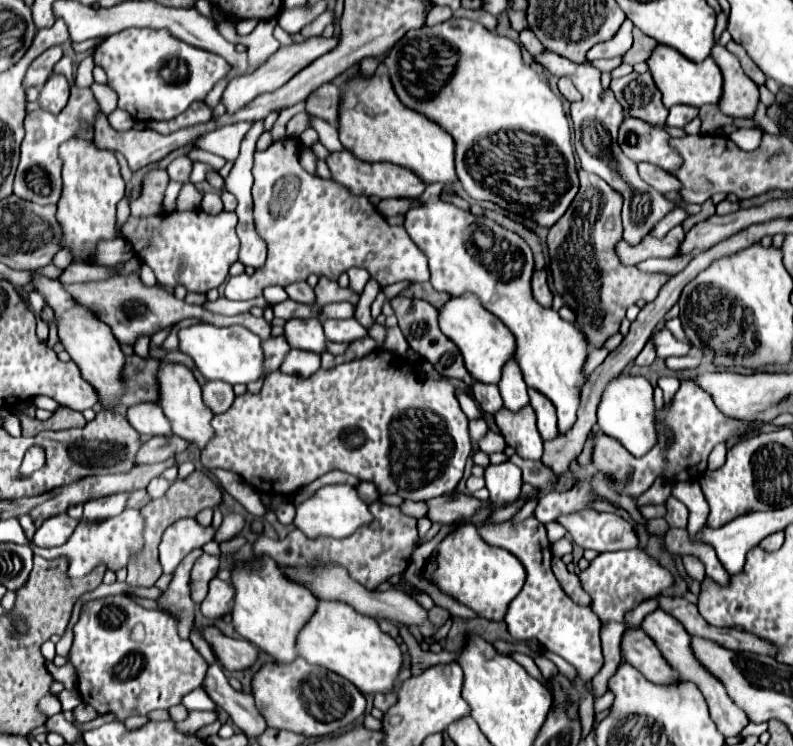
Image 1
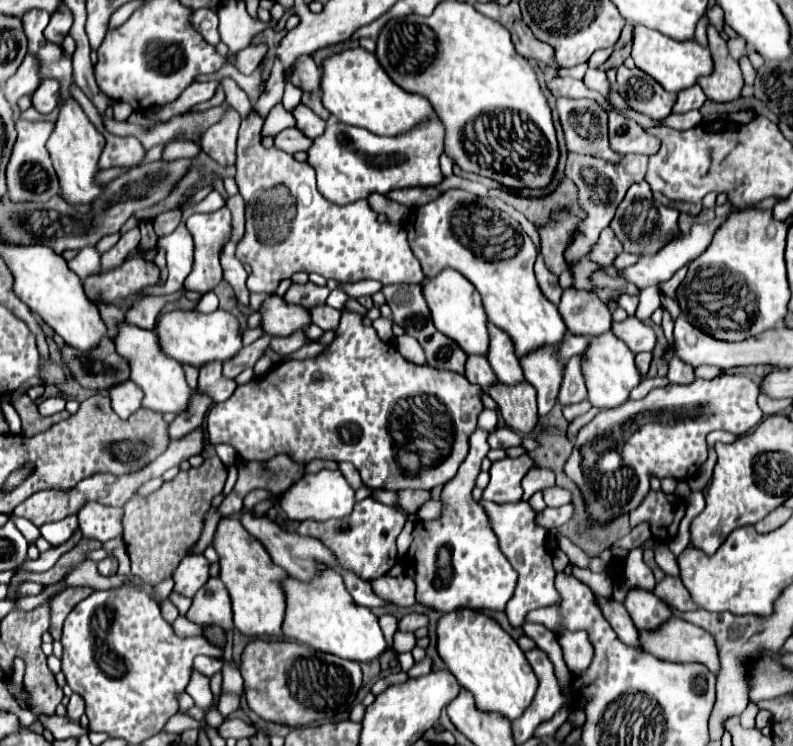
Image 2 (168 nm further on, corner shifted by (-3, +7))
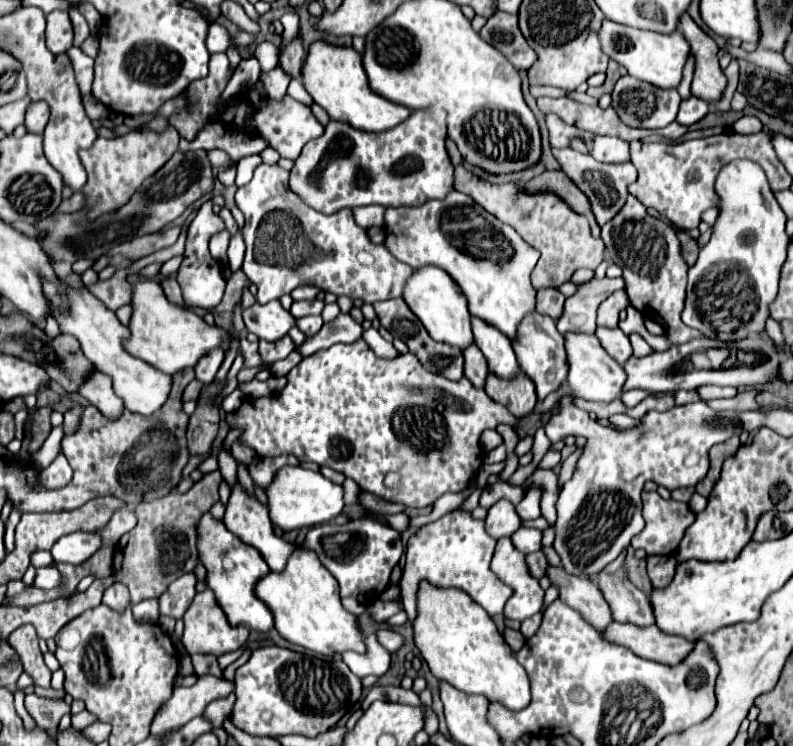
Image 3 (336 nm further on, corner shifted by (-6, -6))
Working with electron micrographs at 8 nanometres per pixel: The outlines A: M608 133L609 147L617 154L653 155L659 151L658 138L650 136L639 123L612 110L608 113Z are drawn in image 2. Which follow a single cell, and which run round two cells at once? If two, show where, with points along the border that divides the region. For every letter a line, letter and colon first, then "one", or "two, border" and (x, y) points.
A: one

